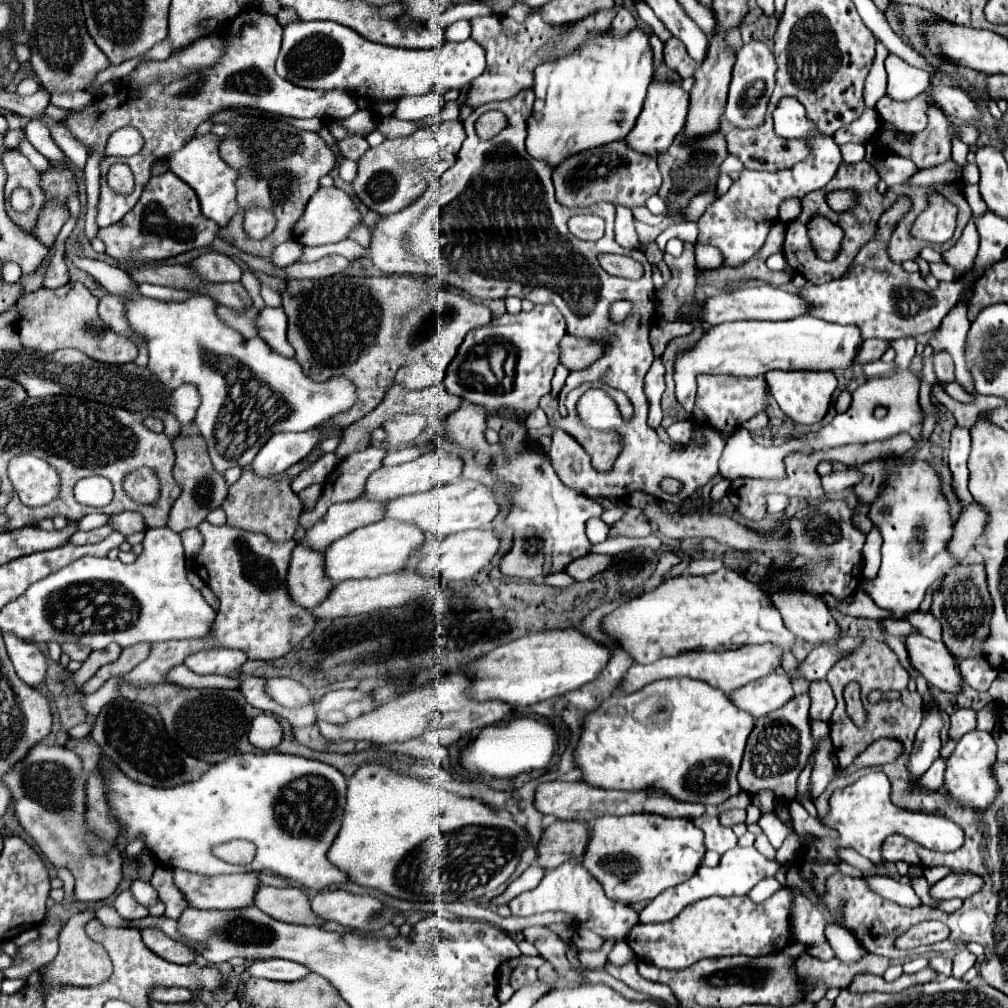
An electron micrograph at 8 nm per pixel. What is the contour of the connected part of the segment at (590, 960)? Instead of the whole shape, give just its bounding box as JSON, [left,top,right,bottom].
[578,938,615,969]

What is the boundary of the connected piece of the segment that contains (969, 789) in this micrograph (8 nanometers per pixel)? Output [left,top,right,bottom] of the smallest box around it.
[944,730,998,812]

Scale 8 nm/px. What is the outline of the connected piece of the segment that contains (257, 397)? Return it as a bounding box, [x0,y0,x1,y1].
[66,256,356,472]

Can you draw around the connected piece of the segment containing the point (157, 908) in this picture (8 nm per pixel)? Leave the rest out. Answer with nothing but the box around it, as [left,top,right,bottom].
[130,880,164,916]

